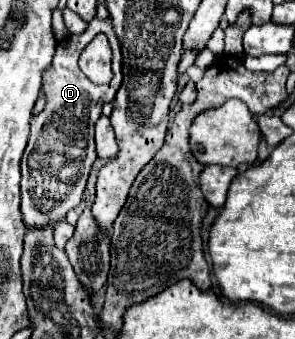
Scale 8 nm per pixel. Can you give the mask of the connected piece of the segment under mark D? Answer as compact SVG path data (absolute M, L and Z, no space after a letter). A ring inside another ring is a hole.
M94 18L80 35L66 36L58 42L50 68L42 76L42 92L46 96L44 110L32 118L32 130L28 146L24 150L22 168L22 216L28 228L42 228L42 224L54 224L74 208L84 194L84 186L90 168L96 160L94 124L102 116L102 106L112 102L122 84L122 54L118 38L112 30L112 20ZM96 34L106 34L114 52L114 78L106 86L92 84L86 74L78 72L78 56Z

